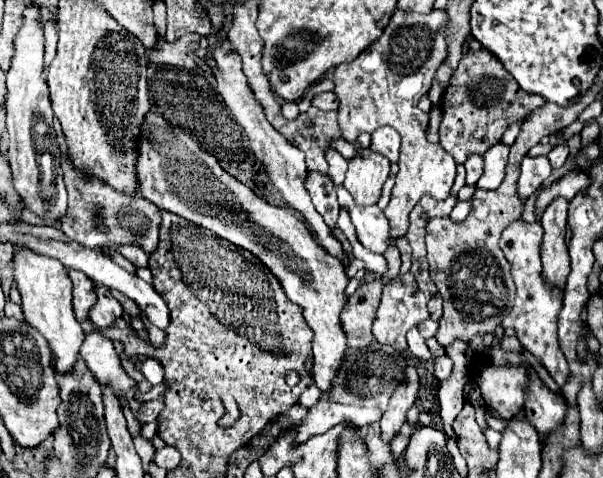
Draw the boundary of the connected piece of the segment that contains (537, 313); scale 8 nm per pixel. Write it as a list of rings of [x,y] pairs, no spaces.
[[[516,221],[508,225],[502,231],[500,237],[500,249],[504,251],[508,263],[512,265],[512,277],[516,283],[516,301],[514,307],[510,309],[510,315],[504,317],[502,325],[504,327],[514,327],[516,337],[522,343],[522,347],[532,353],[542,367],[550,373],[550,377],[562,387],[568,379],[568,365],[566,357],[562,355],[558,347],[558,335],[556,335],[556,323],[558,323],[558,313],[562,309],[562,291],[558,287],[550,287],[542,279],[542,265],[540,265],[540,243],[542,243],[542,227],[540,223],[526,223],[526,221]]]

